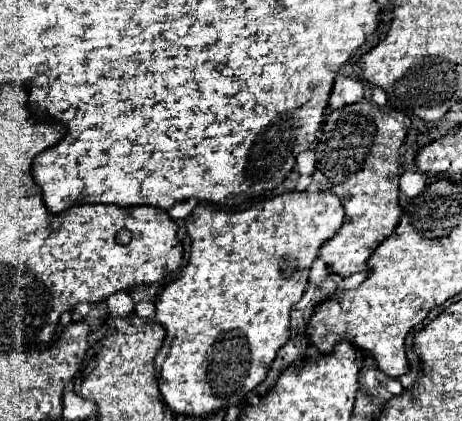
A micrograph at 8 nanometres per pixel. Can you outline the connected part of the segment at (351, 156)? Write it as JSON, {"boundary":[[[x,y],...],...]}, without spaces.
{"boundary":[[[362,98],[356,104],[334,110],[320,132],[312,150],[316,152],[316,170],[312,180],[322,192],[336,194],[346,210],[342,228],[320,248],[320,258],[326,266],[346,278],[354,272],[368,274],[368,258],[378,244],[390,236],[400,220],[398,204],[398,148],[406,138],[410,118],[400,112],[388,112],[374,106],[370,98]]]}

